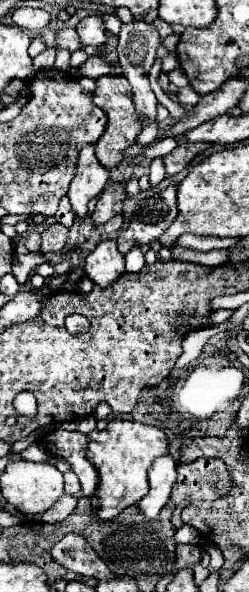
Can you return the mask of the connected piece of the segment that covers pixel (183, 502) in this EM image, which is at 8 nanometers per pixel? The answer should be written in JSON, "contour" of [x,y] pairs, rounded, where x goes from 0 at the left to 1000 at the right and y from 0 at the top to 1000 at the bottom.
{"contour":[[[795,774],[763,784],[715,787],[715,811],[683,834],[683,845],[707,851],[691,868],[699,892],[723,892],[739,882],[723,875],[731,861],[771,845],[876,845],[932,824],[932,807],[908,784],[884,774]]]}

